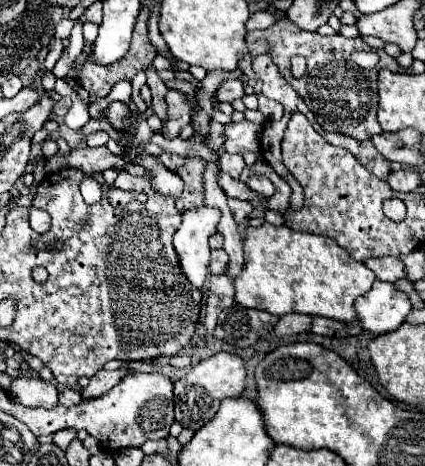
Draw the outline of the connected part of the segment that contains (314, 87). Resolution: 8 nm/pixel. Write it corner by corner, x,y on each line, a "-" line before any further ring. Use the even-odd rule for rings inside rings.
281,17
273,23
273,27
265,31
251,31
247,33
247,45
251,45
251,57
255,55
269,55
273,63
277,63
277,69
285,77
285,81
301,95
301,99
307,103
311,113
315,115
317,123
323,127
323,131
335,131
349,135
357,141
371,139
373,135
381,133
381,125
377,121
377,71
379,69
359,69
349,55
353,51
369,51
367,43
357,39
345,39
341,35
321,37
319,33
309,33
293,25
289,19
-
303,55
307,59
307,73
301,79
295,79
291,75
291,57

